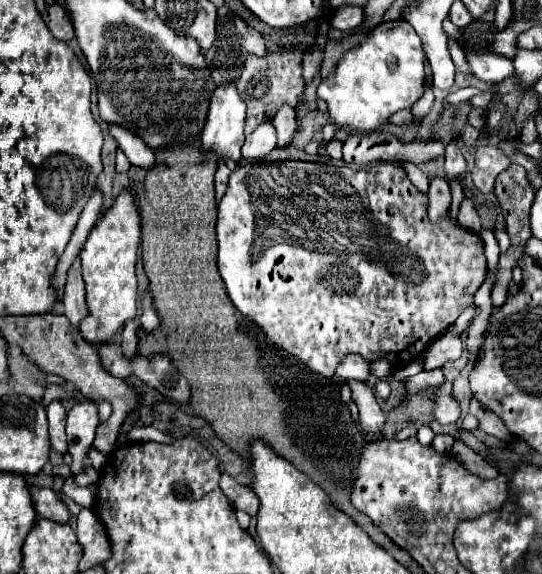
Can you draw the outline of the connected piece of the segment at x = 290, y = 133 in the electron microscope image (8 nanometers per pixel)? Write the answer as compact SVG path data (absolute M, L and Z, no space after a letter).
M282 106L278 110L278 114L272 120L276 132L278 132L278 144L276 148L286 148L300 132L300 116L294 108L290 106Z

